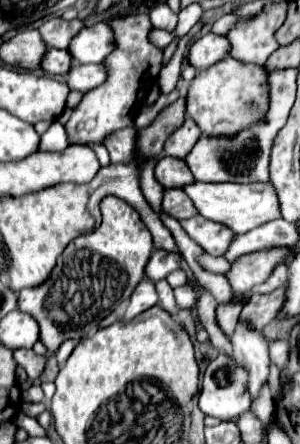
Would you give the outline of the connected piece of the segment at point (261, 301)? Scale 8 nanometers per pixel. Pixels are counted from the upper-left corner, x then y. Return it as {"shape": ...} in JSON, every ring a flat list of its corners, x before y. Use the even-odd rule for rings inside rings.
{"shape":[[276,289,268,295,254,293,250,303,244,307,240,321,248,323,256,331,262,331,276,317,282,303,284,303,284,289]]}

